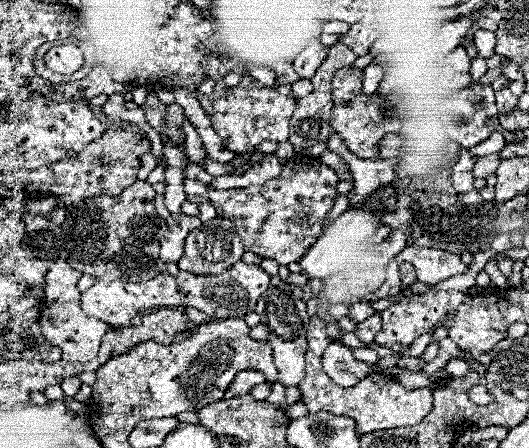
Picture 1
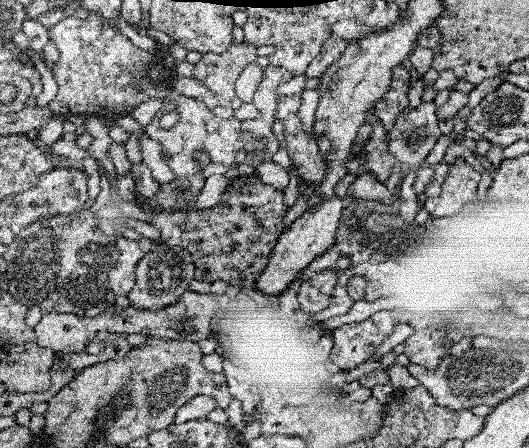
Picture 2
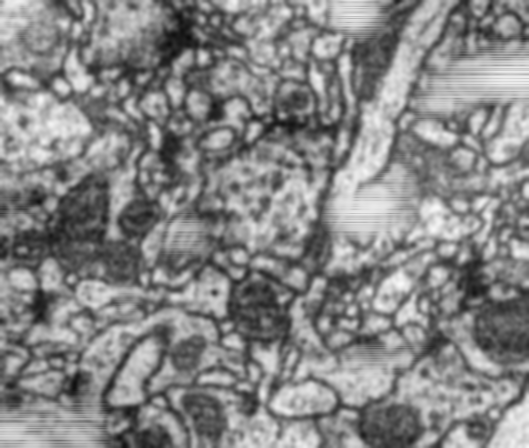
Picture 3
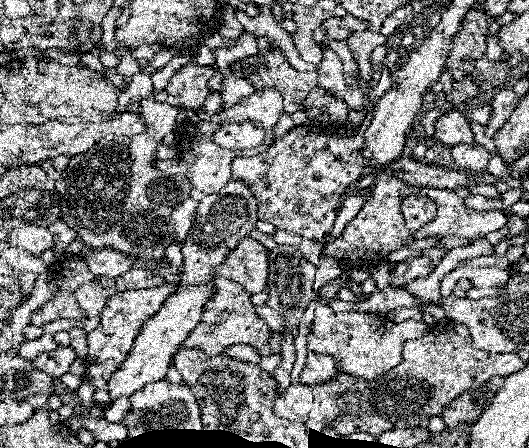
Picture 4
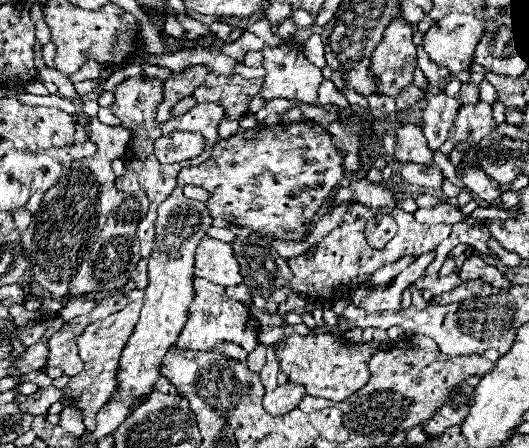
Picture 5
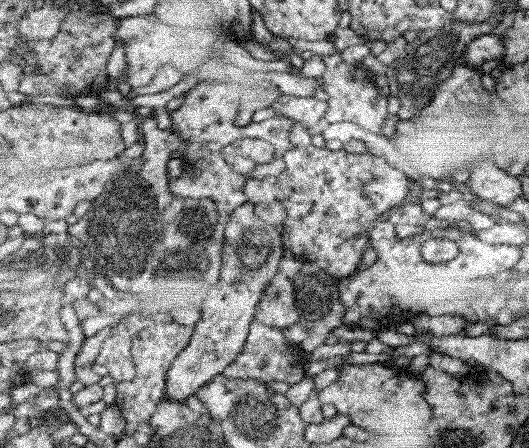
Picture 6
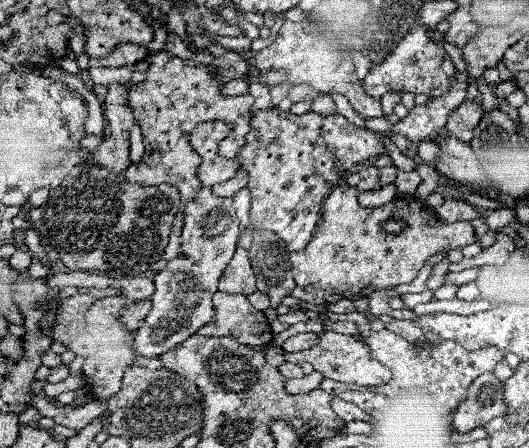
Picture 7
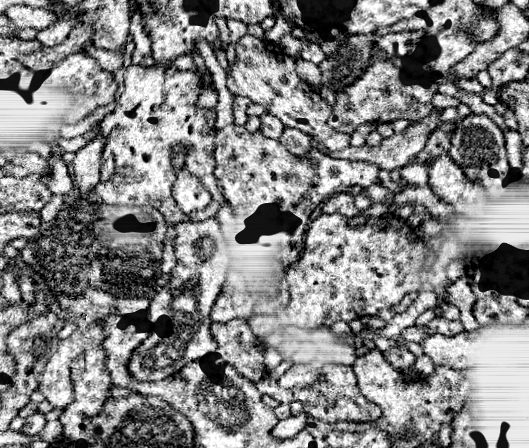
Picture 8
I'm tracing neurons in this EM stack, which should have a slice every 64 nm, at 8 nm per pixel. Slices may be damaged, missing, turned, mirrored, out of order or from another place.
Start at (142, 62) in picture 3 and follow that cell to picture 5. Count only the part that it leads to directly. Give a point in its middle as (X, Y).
(108, 37)

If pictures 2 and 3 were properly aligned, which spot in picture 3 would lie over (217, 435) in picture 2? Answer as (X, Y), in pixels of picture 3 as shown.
(237, 406)

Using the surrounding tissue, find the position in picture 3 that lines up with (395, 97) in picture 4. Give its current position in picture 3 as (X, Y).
(365, 126)

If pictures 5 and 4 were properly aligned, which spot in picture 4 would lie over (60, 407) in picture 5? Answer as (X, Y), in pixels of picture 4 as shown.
(77, 367)

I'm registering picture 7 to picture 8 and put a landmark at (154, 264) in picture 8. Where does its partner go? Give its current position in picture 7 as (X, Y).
(161, 244)

